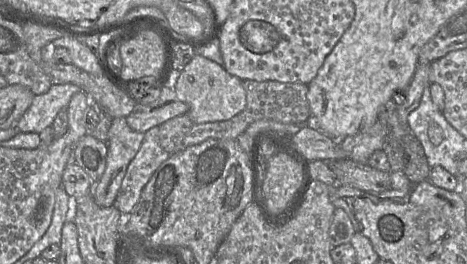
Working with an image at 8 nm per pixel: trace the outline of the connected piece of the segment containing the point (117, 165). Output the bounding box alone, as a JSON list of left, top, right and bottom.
[91,117,144,208]

